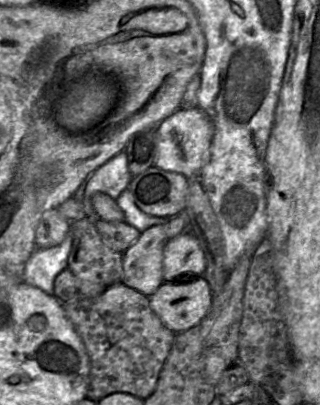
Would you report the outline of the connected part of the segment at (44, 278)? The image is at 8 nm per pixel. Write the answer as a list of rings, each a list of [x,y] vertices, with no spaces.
[[[69,231],[59,245],[36,248],[24,265],[23,281],[53,295],[55,277],[67,268],[72,240]]]

